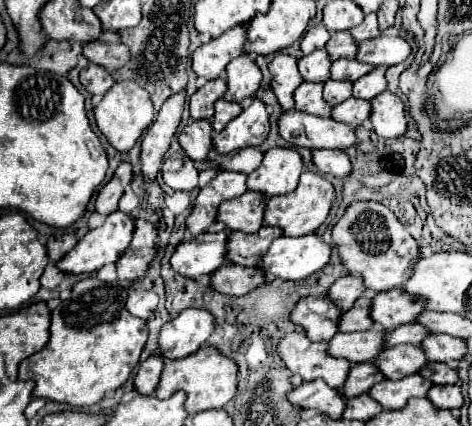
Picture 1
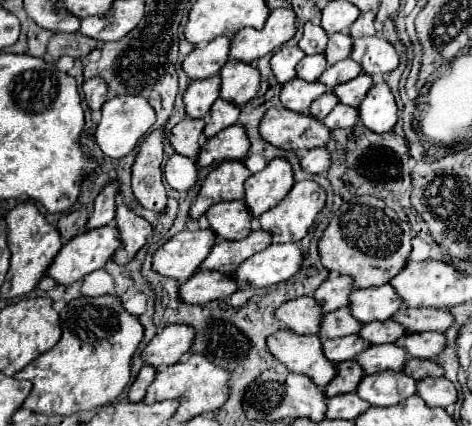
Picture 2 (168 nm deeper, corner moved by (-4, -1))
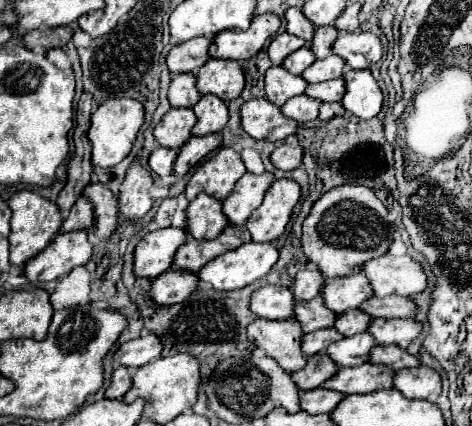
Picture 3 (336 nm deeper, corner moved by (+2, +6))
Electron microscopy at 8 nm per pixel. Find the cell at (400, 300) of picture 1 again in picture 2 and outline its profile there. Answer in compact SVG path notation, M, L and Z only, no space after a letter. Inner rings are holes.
M390 285L356 289L350 295L352 315L362 323L392 319L394 313L402 307L404 307L404 303L402 303L400 295Z

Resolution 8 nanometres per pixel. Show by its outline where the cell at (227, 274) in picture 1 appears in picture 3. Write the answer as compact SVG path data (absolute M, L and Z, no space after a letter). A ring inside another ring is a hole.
M168 270L156 276L150 284L150 300L158 306L172 306L186 300L198 288L198 276L186 270Z

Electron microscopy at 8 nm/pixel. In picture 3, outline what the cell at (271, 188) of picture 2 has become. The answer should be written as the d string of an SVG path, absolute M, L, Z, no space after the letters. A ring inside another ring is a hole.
M246 172L238 182L236 182L236 188L234 192L222 202L222 210L224 210L224 216L228 218L230 224L246 224L248 216L252 214L252 210L256 206L260 206L268 186L272 184L274 176L264 172L260 176L256 174L250 174Z

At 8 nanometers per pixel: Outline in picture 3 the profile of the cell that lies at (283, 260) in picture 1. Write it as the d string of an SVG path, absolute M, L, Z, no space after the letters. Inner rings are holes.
M248 242L210 260L198 272L198 278L200 282L208 282L218 292L238 290L266 276L268 270L276 264L276 260L278 250L274 244Z

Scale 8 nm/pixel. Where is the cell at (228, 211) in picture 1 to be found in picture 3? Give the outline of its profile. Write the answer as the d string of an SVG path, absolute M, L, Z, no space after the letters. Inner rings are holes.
M208 194L196 196L186 208L186 232L196 240L216 238L226 224L222 202Z

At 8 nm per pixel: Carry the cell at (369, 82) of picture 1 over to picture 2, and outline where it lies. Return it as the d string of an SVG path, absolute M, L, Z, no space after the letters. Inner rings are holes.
M366 73L358 75L358 79L352 79L350 83L342 83L338 87L334 87L332 91L338 95L340 103L358 107L358 103L362 103L362 99L366 97L366 91L370 91L370 87L374 85L374 79Z

